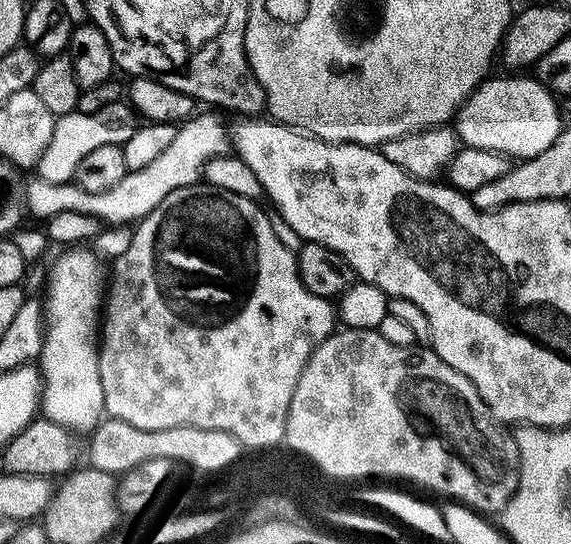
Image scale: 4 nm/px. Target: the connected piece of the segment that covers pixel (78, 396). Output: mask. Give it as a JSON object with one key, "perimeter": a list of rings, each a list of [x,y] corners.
{"perimeter":[[[90,252],[84,254],[63,254],[51,270],[45,297],[45,329],[43,350],[37,359],[43,380],[41,414],[50,422],[56,422],[72,432],[90,432],[104,421],[103,389],[101,388],[101,368],[99,367],[99,344],[101,341],[101,311],[105,306],[104,263]]]}

